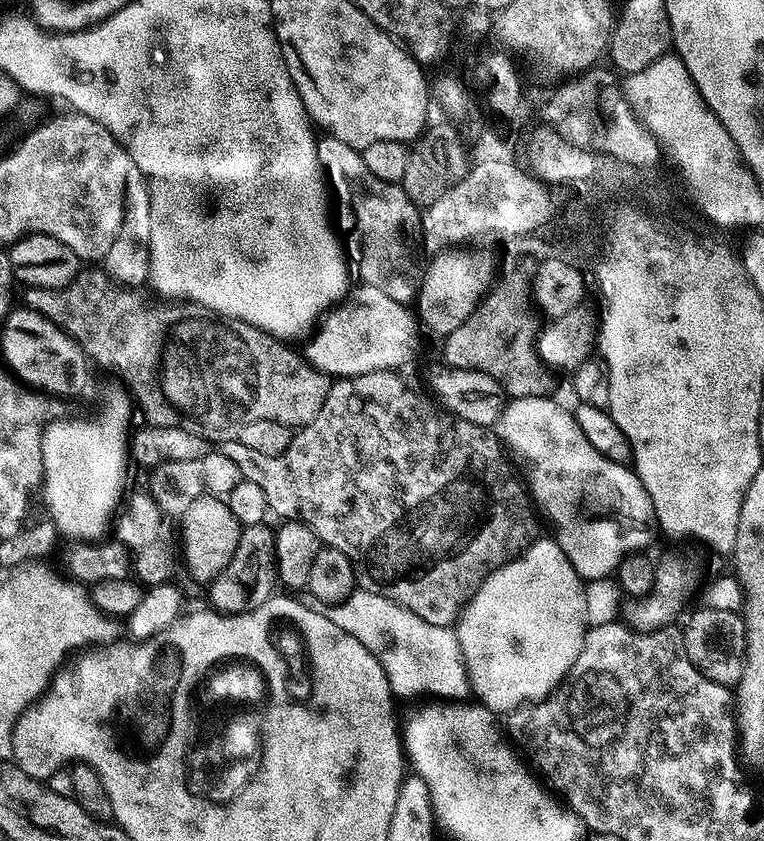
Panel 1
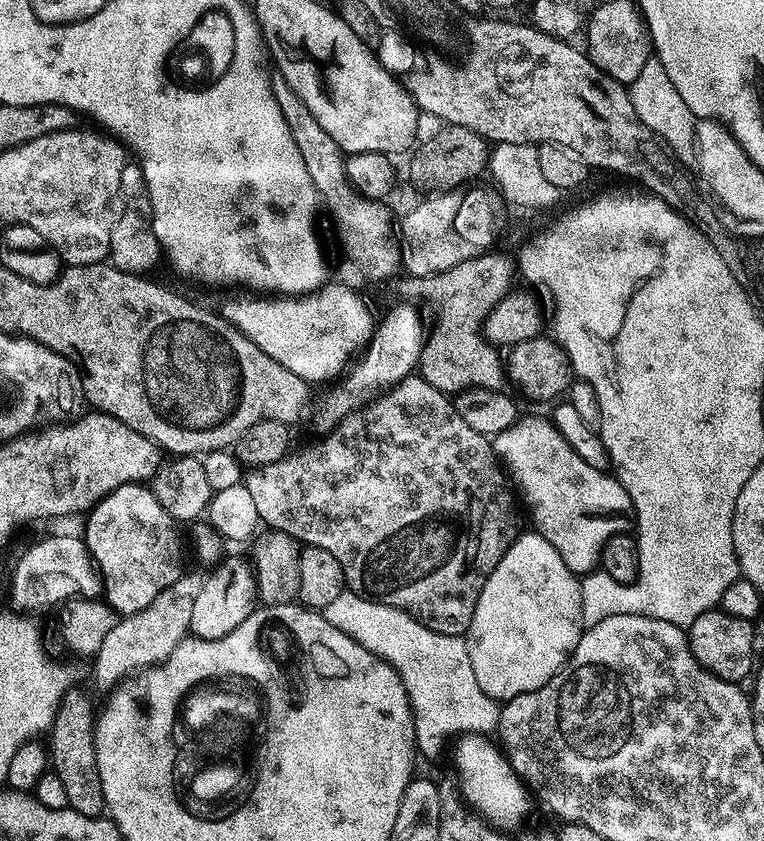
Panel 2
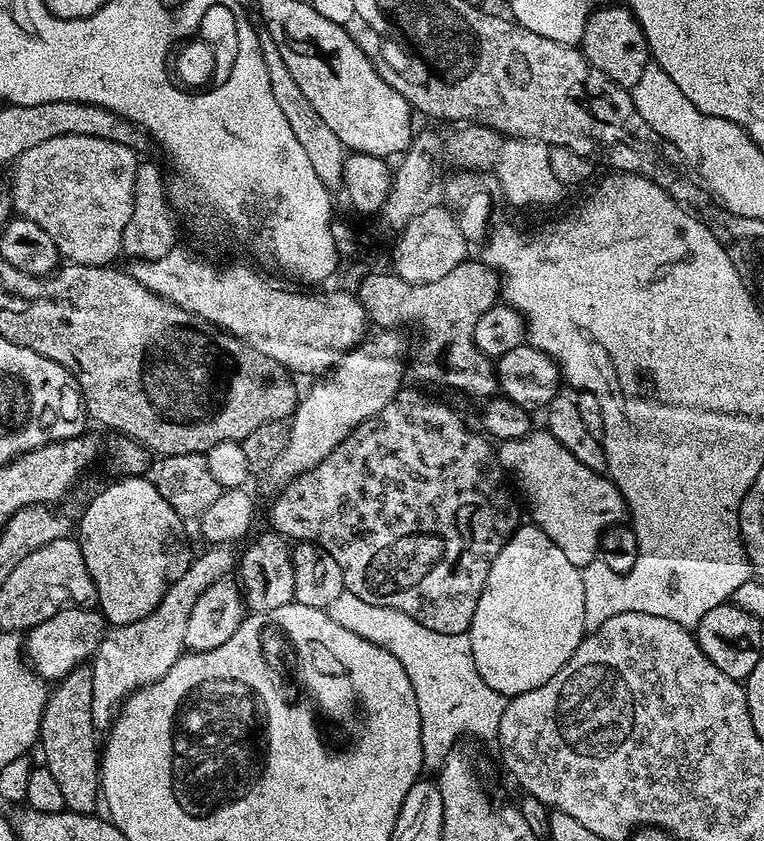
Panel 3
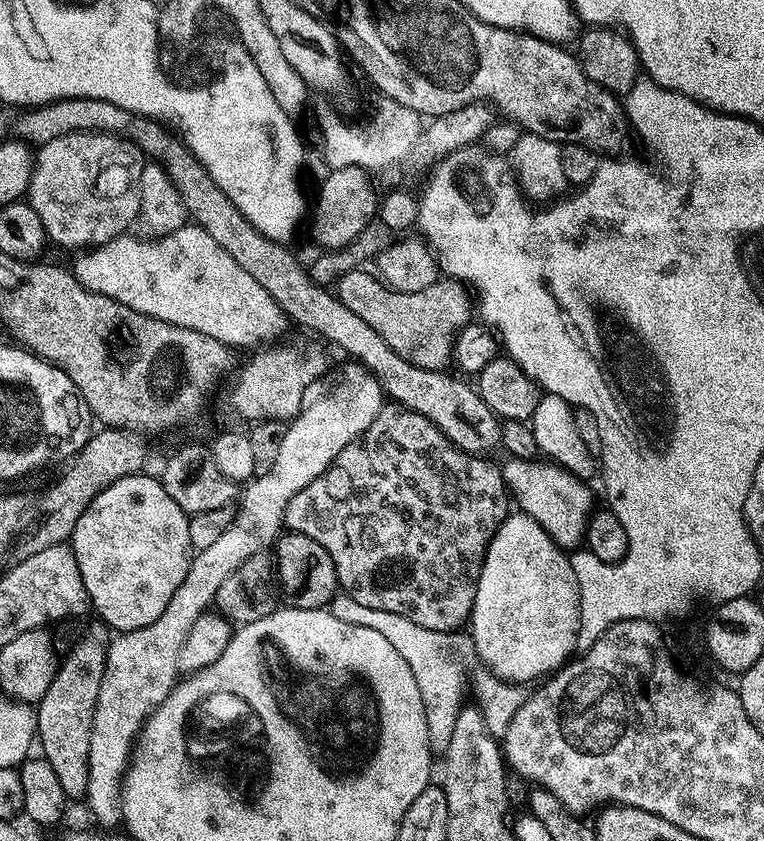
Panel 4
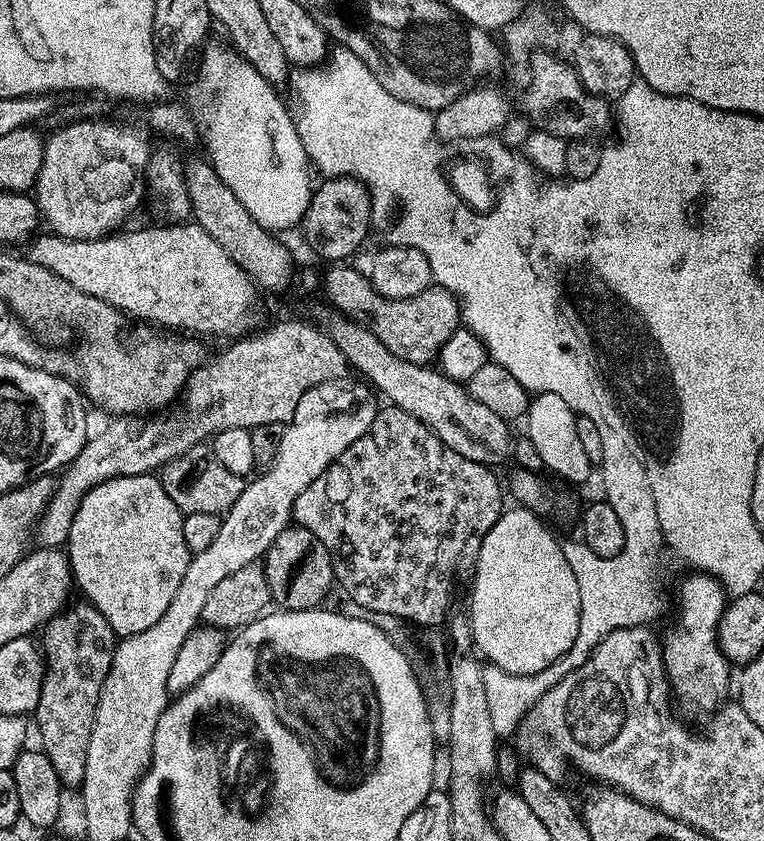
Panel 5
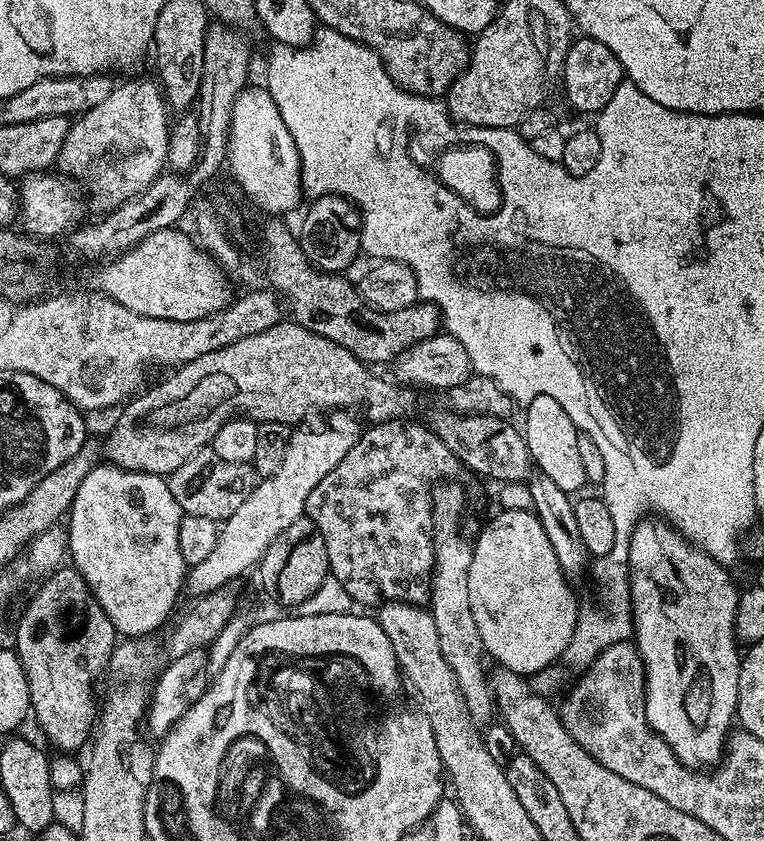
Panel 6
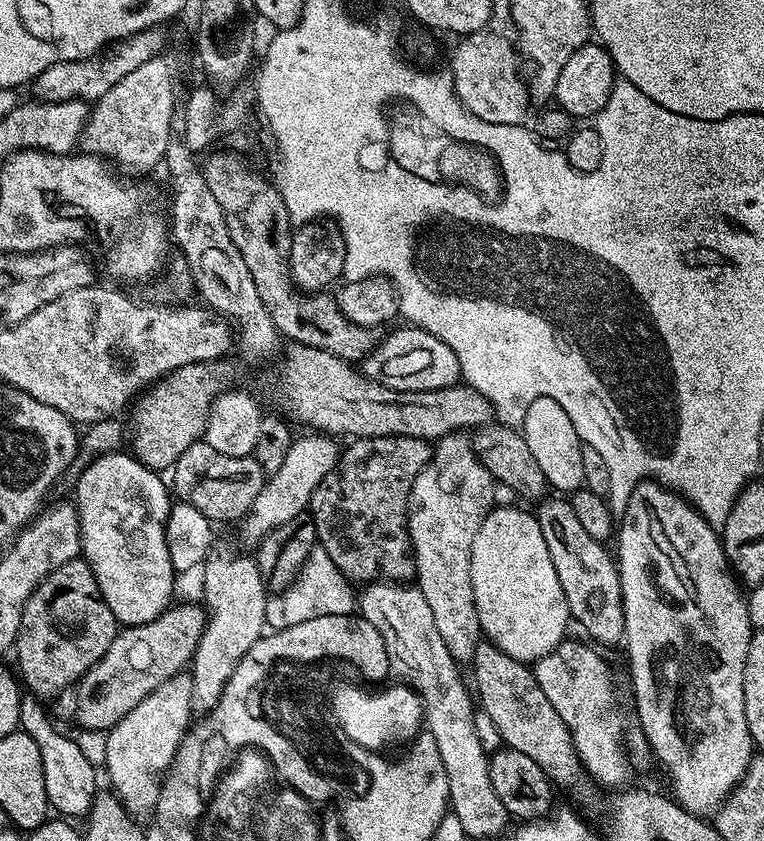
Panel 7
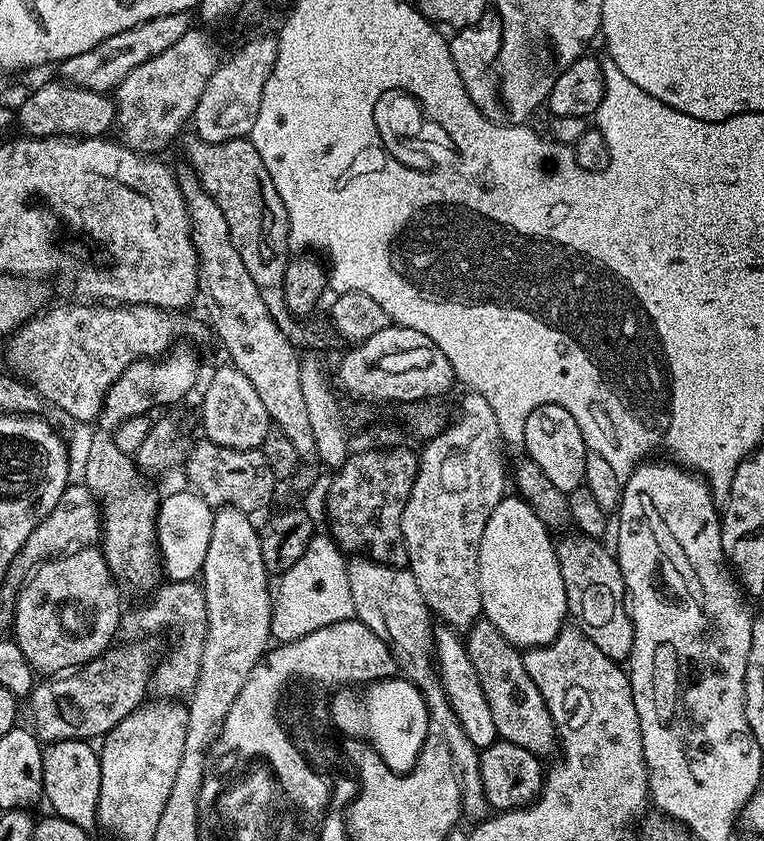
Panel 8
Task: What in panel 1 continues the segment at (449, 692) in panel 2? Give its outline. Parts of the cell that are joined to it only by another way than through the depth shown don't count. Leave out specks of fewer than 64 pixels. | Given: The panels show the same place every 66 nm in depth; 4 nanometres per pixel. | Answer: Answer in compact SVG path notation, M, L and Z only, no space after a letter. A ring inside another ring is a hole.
M353 590L341 604L333 604L326 615L338 630L346 630L386 670L388 681L397 697L441 696L444 702L460 702L469 695L468 671L464 655L452 628L430 626L418 614L400 608L378 594Z

